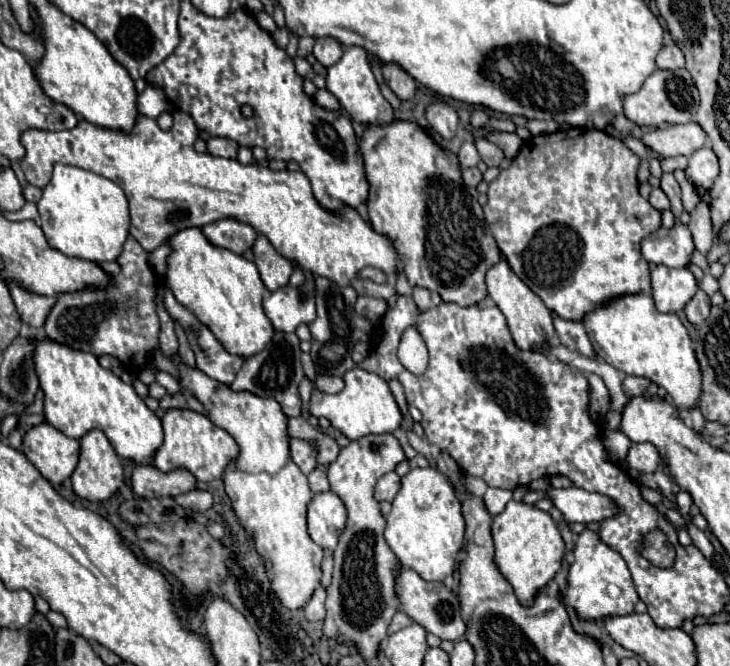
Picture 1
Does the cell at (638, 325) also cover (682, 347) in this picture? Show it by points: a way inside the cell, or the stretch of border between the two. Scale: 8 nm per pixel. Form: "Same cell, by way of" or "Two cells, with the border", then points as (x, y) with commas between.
Same cell, by way of (665, 329), (679, 350)

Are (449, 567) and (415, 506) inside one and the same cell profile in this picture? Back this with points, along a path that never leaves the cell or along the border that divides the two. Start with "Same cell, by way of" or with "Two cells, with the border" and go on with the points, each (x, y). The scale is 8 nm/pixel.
Same cell, by way of (436, 533)

